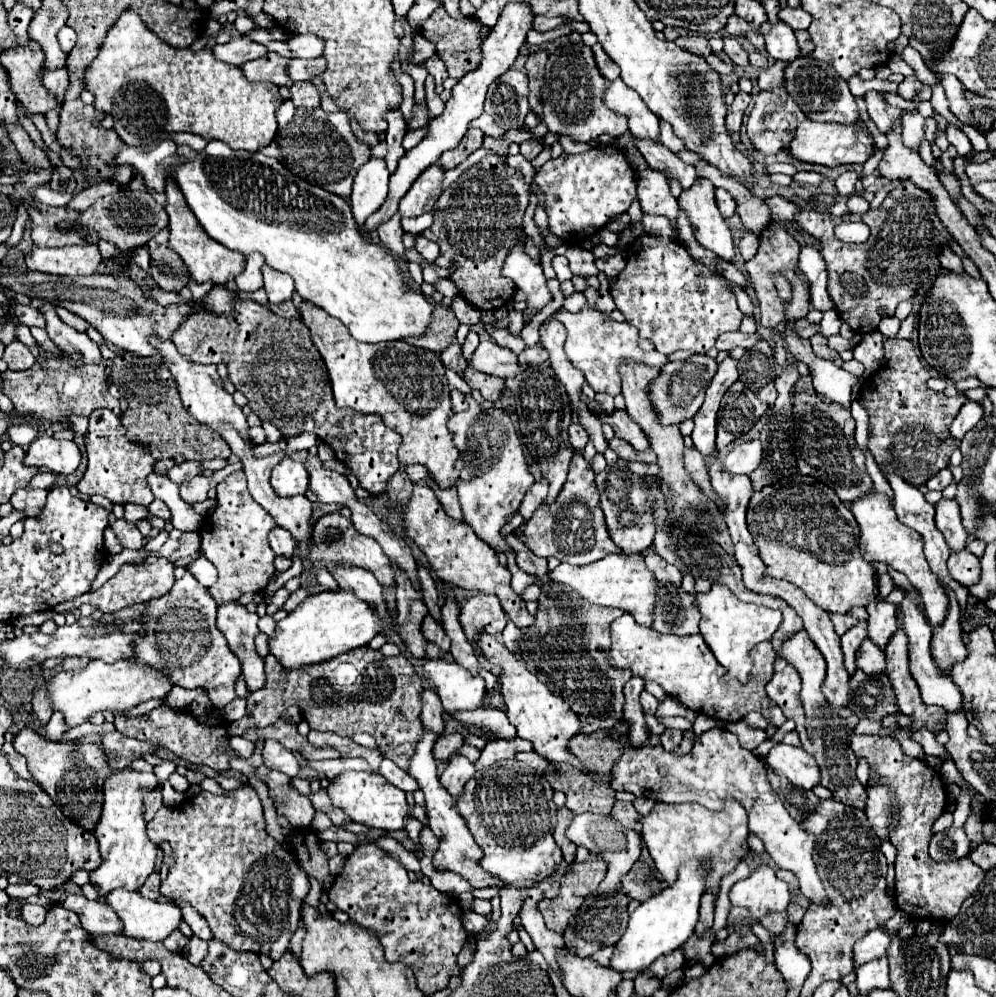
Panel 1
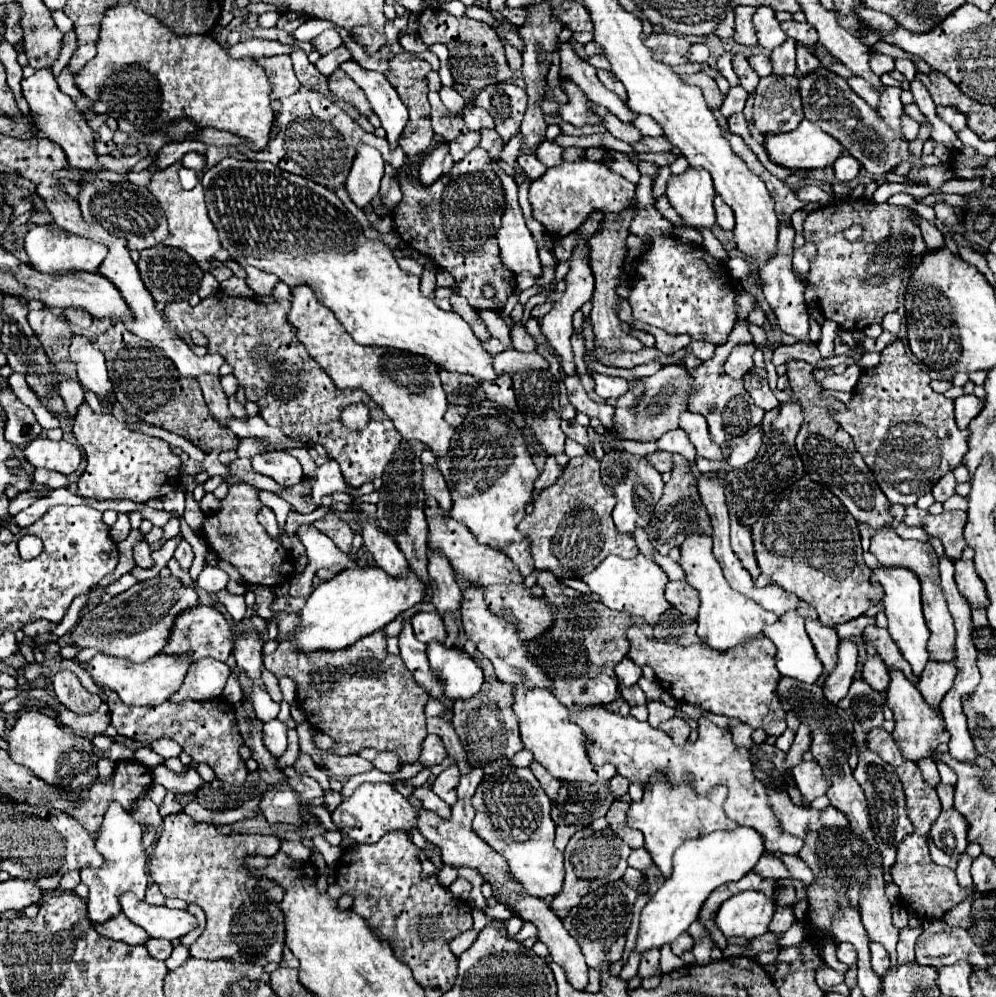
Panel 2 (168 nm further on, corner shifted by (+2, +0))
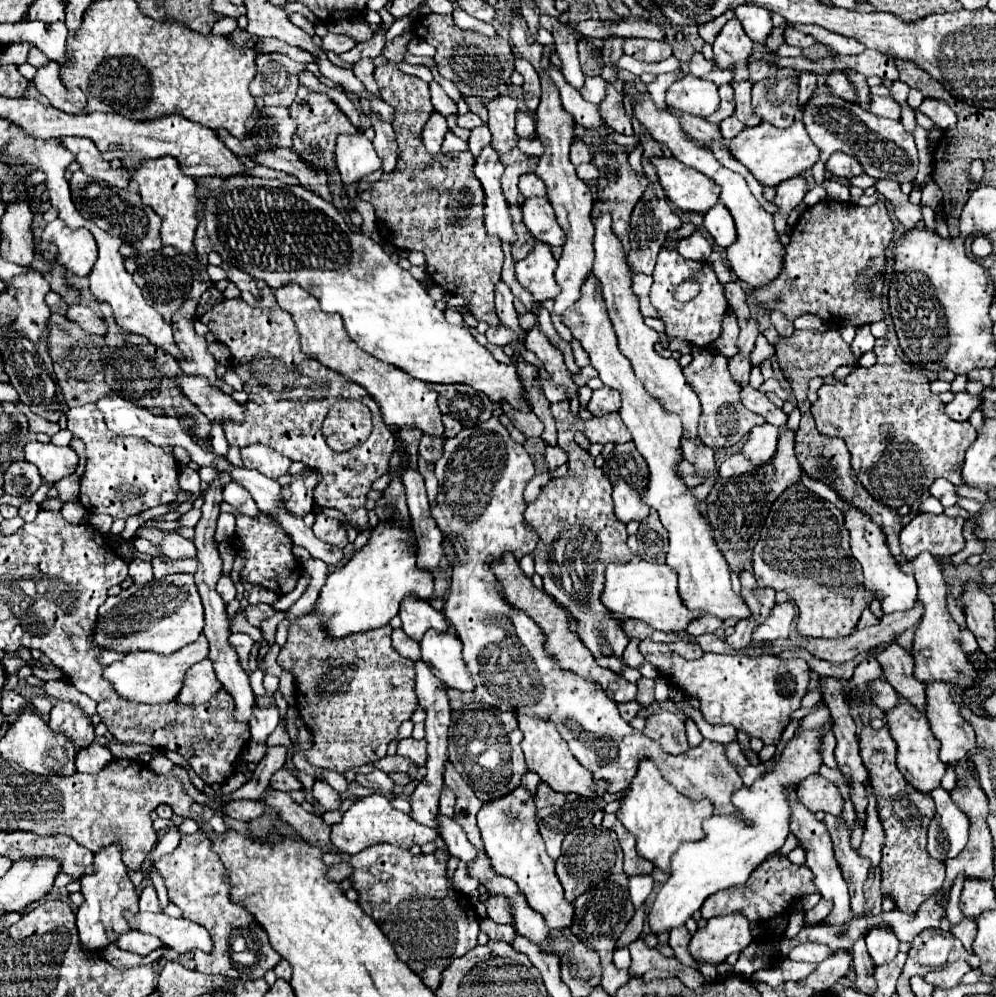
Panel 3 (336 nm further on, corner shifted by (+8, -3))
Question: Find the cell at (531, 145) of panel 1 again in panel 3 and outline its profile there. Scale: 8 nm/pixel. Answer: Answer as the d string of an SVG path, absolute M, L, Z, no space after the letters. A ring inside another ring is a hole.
M524 173L520 179L520 193L524 197L534 197L534 195L546 195L546 187L542 179L538 179L534 173Z

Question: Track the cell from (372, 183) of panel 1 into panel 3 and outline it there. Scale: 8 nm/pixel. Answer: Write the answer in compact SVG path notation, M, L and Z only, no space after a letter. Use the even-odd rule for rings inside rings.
M362 133L340 135L336 139L336 167L342 183L350 187L352 183L378 171L382 167L382 159L376 155L372 141L368 141Z

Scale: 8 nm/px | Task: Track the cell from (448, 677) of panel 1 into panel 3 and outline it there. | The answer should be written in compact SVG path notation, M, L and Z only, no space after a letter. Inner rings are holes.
M432 629L420 641L422 661L430 671L456 691L472 691L474 681L462 659L462 641L454 633L434 633Z

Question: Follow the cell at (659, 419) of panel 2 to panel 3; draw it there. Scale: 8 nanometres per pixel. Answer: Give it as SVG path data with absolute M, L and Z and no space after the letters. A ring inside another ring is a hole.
M568 401L552 403L550 409L552 409L552 415L554 415L556 425L558 425L558 445L568 455L568 473L564 477L556 477L556 479L552 477L548 481L548 485L542 489L540 497L534 503L530 503L526 513L524 513L524 519L540 535L540 541L538 541L538 545L534 549L536 573L544 579L544 591L548 595L552 595L560 605L564 605L574 615L574 619L578 621L578 635L580 635L582 643L592 651L598 665L622 675L622 667L624 667L622 653L624 653L624 649L628 645L628 637L620 629L618 621L614 617L610 617L608 609L600 603L600 593L604 589L604 569L606 569L606 565L608 563L628 563L632 559L632 551L626 545L626 539L628 539L626 525L620 523L616 519L616 515L614 515L614 503L612 503L612 497L610 497L612 485L604 477L602 469L594 467L594 457L590 457L588 451L584 451L582 447L578 447L574 443L574 433L580 431L588 437L590 443L600 443L600 445L628 443L632 437L630 437L630 431L626 429L626 425L618 421L616 413L608 413L608 415L602 415L602 417L582 420L580 417L574 417L570 413L570 403Z

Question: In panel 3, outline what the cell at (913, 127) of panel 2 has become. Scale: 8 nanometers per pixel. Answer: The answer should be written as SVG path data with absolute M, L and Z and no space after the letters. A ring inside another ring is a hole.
M874 95L870 101L870 111L886 118L901 118L901 108L891 96Z

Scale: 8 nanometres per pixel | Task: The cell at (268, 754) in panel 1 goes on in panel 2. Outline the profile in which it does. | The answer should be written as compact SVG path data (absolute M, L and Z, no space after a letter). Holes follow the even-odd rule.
M278 718L272 720L272 722L266 722L264 724L264 744L268 746L268 750L272 752L272 756L280 758L284 752L286 752L286 724L282 724Z

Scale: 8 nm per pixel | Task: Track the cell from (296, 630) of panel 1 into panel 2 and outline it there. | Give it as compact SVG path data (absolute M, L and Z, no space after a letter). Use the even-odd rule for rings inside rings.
M358 566L338 572L332 580L322 582L306 600L300 612L300 626L290 638L304 652L342 650L356 640L382 630L404 610L426 598L426 584L410 570L406 576L390 576L378 566Z

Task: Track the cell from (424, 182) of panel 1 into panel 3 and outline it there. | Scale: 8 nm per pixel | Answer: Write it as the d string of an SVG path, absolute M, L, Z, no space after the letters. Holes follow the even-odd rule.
M432 113L432 117L428 119L424 131L422 131L422 141L424 141L424 147L426 151L436 157L440 153L440 147L442 147L442 141L444 141L444 135L448 131L448 125L446 125L446 119L440 115L440 113Z

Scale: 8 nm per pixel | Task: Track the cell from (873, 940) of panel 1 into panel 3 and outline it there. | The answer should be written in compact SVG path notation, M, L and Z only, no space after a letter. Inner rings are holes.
M804 943L804 945L798 945L790 951L788 959L792 961L804 961L804 963L820 963L824 961L826 957L834 955L836 951L830 949L828 945L818 945L818 943Z

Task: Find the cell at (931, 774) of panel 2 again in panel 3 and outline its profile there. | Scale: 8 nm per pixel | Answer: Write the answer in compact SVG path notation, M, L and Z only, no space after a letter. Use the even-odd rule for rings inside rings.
M930 791L936 801L936 815L928 827L928 853L938 861L956 857L968 841L968 817L952 803L948 791Z

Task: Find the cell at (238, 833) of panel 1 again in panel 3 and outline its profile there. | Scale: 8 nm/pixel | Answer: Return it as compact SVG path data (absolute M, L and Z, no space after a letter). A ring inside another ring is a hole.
M202 829L192 835L182 835L180 845L172 853L162 855L148 867L154 867L162 875L170 901L184 911L184 917L202 925L212 937L214 949L210 953L192 953L200 973L224 975L230 979L258 979L280 961L280 955L270 945L262 925L258 925L242 903L232 901L228 877L226 873L220 873L220 859L212 851L212 841Z

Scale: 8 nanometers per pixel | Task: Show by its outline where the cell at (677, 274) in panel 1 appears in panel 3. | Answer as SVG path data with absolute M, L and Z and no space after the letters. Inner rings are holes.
M662 249L658 253L658 261L654 267L654 283L650 289L650 301L658 313L658 319L664 323L666 327L666 334L670 337L678 337L682 341L694 343L696 347L708 347L710 343L714 343L722 331L722 319L728 311L728 303L724 297L724 289L720 285L720 281L716 279L716 273L712 271L712 267L706 261L690 261L684 259L676 249ZM692 279L700 285L700 293L682 303L674 297L674 291L678 287L678 283Z

